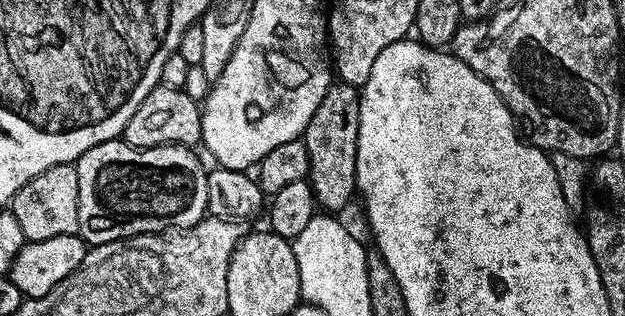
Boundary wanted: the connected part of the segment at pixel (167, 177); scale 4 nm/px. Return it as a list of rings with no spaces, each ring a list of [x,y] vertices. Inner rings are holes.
[[[113,140],[103,142],[94,148],[90,148],[81,158],[76,159],[74,165],[78,172],[78,224],[80,225],[79,235],[84,239],[89,247],[98,244],[113,242],[119,238],[133,238],[139,234],[158,234],[162,230],[181,230],[187,226],[193,226],[201,222],[206,216],[208,205],[206,204],[206,180],[208,170],[200,163],[200,158],[196,155],[195,149],[187,146],[155,146],[154,148],[134,148],[126,144],[123,140]]]

